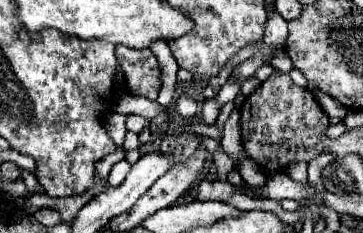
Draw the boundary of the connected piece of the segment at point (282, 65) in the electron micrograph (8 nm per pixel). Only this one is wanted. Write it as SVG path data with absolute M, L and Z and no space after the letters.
M277 50L277 54L275 54L273 60L271 60L271 66L273 66L275 70L279 70L279 72L287 72L287 74L293 70L293 64L291 64L291 60L285 56L283 50Z

